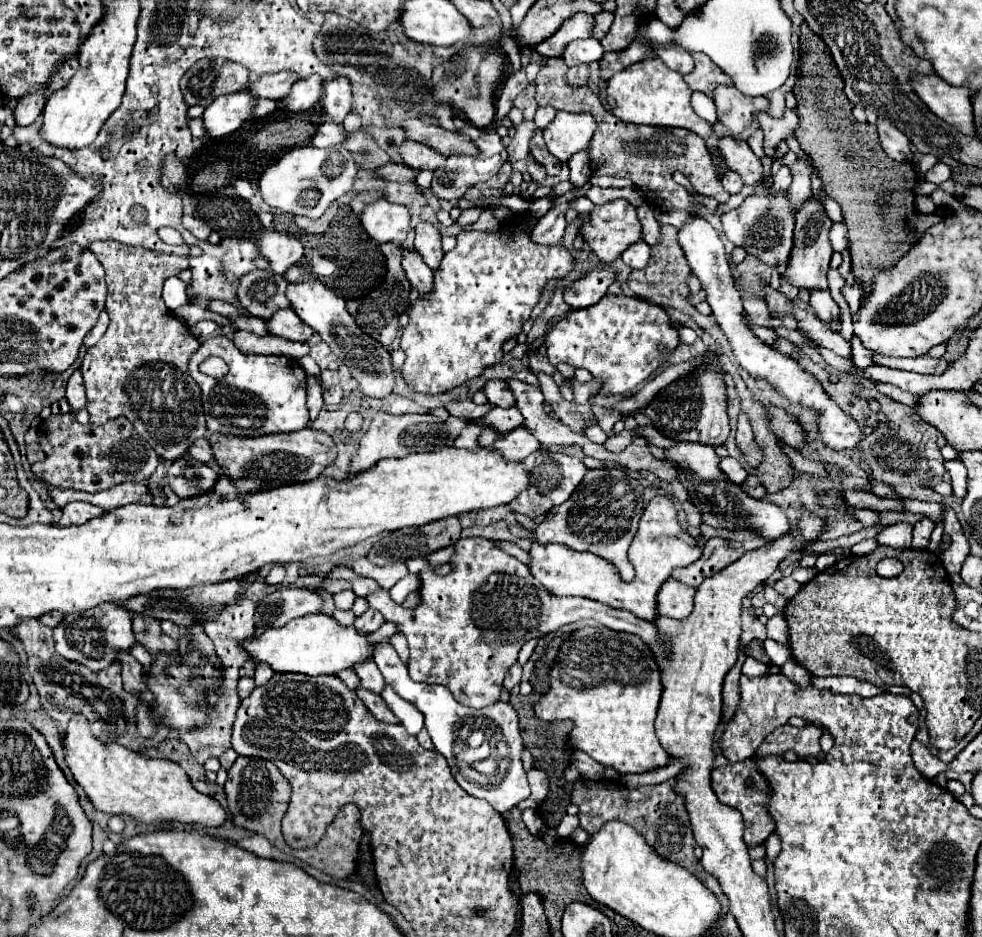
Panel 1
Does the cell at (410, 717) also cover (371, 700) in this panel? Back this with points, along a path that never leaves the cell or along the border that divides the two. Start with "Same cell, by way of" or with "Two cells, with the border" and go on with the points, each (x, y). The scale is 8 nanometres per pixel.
Two cells, with the border (380, 694), (387, 703), (387, 706), (400, 720), (400, 723)

